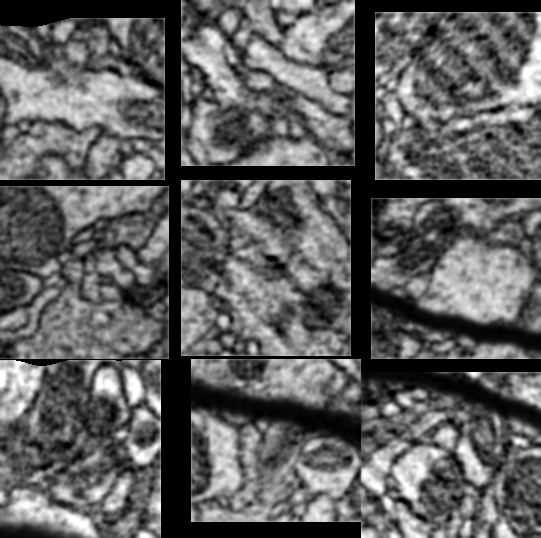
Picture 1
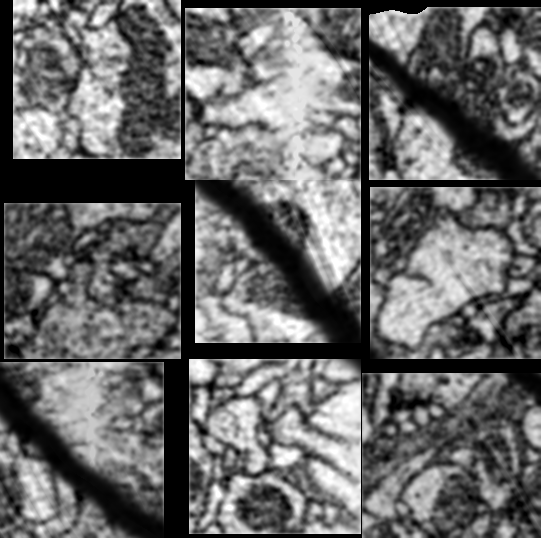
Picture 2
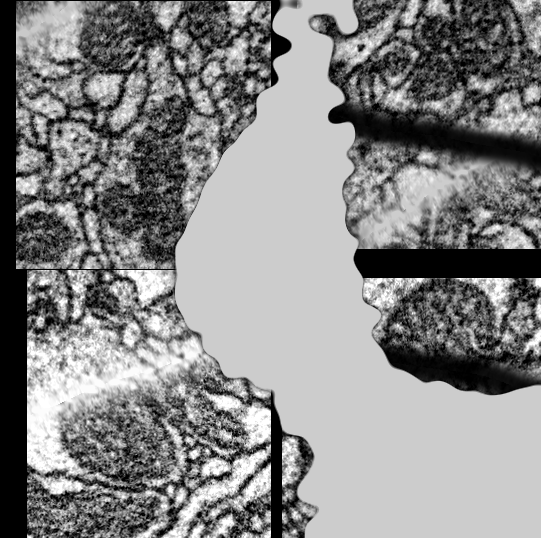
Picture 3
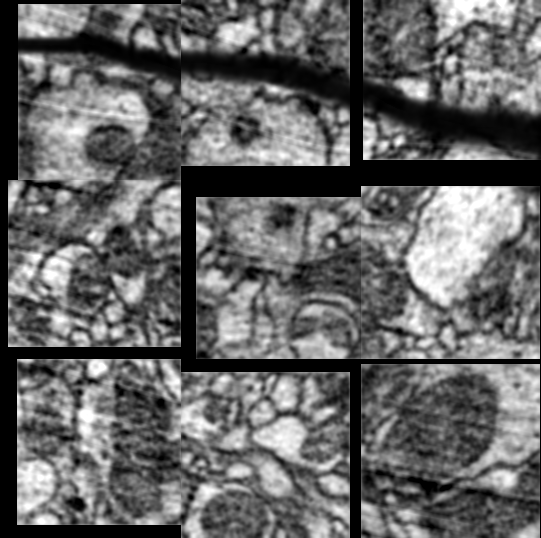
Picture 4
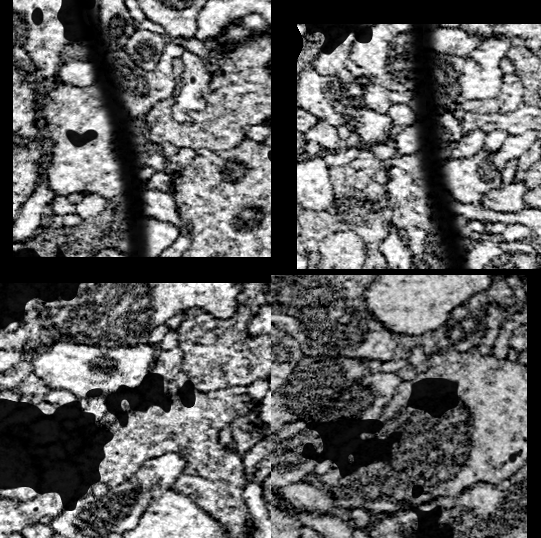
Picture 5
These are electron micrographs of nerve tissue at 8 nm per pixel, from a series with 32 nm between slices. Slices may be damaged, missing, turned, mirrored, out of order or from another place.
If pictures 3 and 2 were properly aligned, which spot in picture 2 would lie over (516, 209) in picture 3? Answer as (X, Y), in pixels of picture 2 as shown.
(429, 452)

